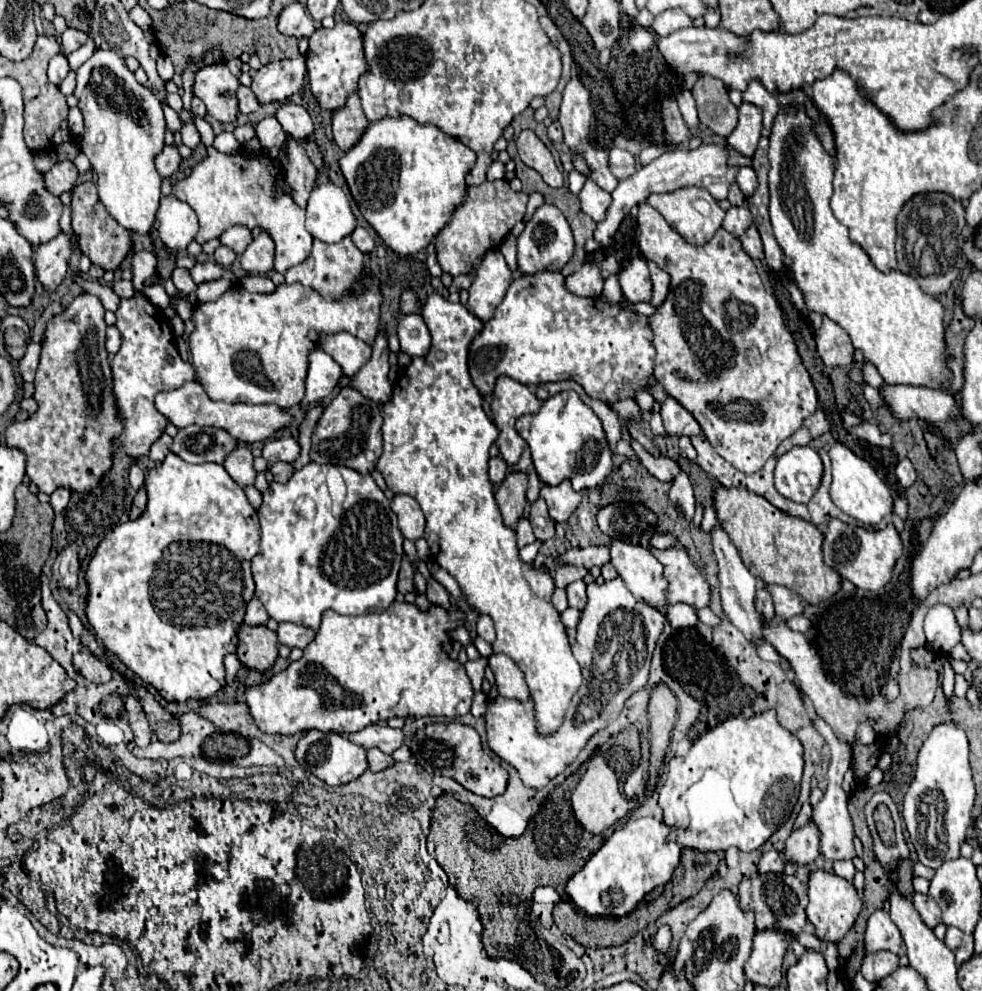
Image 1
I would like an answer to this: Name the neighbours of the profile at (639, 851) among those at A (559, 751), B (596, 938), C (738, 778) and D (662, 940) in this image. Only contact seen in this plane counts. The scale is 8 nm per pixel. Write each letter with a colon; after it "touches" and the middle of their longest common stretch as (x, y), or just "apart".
A: apart
B: touches (595, 916)
C: touches (670, 827)
D: apart

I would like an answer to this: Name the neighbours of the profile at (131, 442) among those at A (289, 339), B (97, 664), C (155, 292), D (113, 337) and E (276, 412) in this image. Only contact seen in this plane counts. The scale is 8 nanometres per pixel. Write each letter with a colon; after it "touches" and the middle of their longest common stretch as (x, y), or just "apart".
A: touches (193, 368)
B: apart
C: touches (151, 302)
D: touches (121, 341)
E: touches (168, 390)

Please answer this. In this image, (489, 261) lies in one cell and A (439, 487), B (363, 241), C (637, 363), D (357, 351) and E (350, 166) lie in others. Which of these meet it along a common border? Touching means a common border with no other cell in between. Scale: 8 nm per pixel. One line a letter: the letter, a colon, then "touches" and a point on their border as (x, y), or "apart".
A: touches (474, 314)
B: apart
C: touches (500, 302)
D: apart
E: apart

